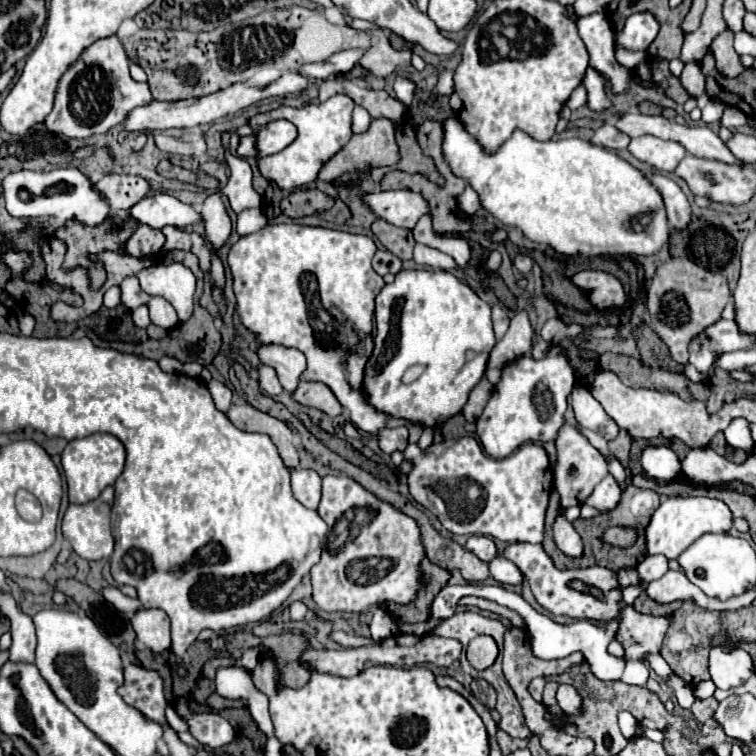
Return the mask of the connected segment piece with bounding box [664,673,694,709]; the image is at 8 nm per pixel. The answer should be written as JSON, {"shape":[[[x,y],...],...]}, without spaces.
{"shape":[[[670,673],[670,675],[664,679],[664,683],[674,691],[680,707],[684,707],[684,709],[690,709],[690,707],[692,707],[692,703],[694,703],[692,687],[690,687],[684,679],[680,679],[676,673]]]}

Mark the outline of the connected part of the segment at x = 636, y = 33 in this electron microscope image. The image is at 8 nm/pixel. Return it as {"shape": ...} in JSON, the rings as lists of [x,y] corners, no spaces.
{"shape":[[[634,13],[628,17],[624,29],[616,33],[616,41],[630,51],[646,51],[656,39],[658,21],[652,13]]]}

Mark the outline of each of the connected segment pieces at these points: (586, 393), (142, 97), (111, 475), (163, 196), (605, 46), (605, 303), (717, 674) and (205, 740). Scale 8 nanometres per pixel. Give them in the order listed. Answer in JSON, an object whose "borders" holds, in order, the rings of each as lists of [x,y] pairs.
{"borders":[[[[576,384],[570,397],[571,406],[579,425],[602,433],[607,441],[614,440],[617,437],[619,432],[617,425],[608,417],[587,387]]],[[[116,35],[94,41],[86,51],[82,51],[78,63],[68,67],[56,87],[54,109],[46,117],[46,127],[52,133],[64,137],[84,139],[94,133],[106,133],[108,129],[120,125],[128,111],[138,105],[152,101],[146,83],[136,83],[128,73],[128,55]]],[[[94,433],[84,439],[70,441],[62,451],[62,469],[68,485],[70,503],[88,503],[96,499],[108,485],[114,485],[116,477],[124,471],[126,449],[110,433]]],[[[154,193],[144,197],[130,209],[130,215],[142,225],[150,225],[156,229],[162,229],[166,225],[188,227],[200,221],[200,213],[192,205],[184,205],[168,193]]],[[[566,5],[566,13],[576,19],[578,33],[590,53],[590,67],[598,69],[612,85],[614,93],[626,93],[628,83],[632,81],[632,73],[618,65],[612,51],[614,31],[604,13],[590,13],[584,17],[574,15],[574,7]]],[[[580,271],[574,275],[574,285],[580,289],[590,291],[590,301],[598,309],[608,309],[608,307],[622,307],[626,301],[624,289],[620,281],[604,271]]],[[[714,645],[710,649],[710,675],[718,689],[738,687],[754,675],[754,663],[744,649]]],[[[182,697],[176,703],[178,715],[190,725],[190,733],[206,747],[218,749],[222,745],[228,745],[234,737],[236,731],[234,727],[218,713],[194,713],[188,707],[188,699]]]]}

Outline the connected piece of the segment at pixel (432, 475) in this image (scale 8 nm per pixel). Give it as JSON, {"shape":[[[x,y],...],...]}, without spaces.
{"shape":[[[462,437],[456,441],[442,441],[430,445],[426,451],[418,443],[408,443],[404,449],[404,459],[414,463],[414,469],[408,475],[408,487],[412,497],[426,509],[430,509],[440,523],[456,535],[488,535],[502,539],[506,543],[542,543],[544,539],[544,513],[548,507],[548,497],[552,491],[552,469],[548,453],[534,443],[522,445],[518,451],[504,459],[492,459],[484,453],[480,443],[474,437]]]}

